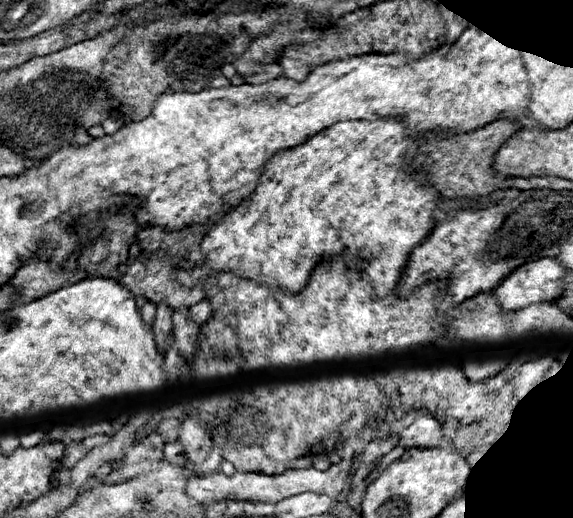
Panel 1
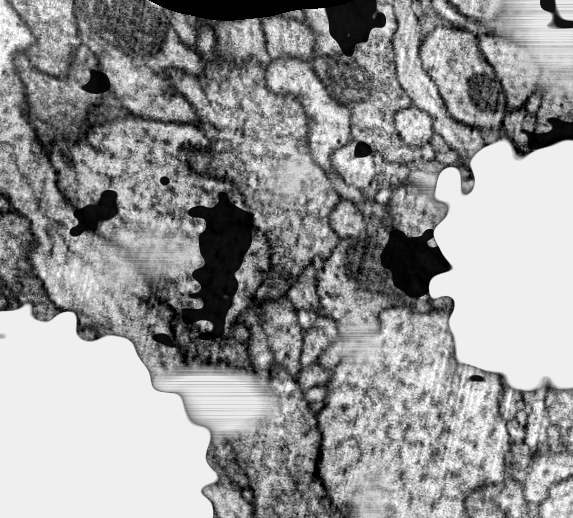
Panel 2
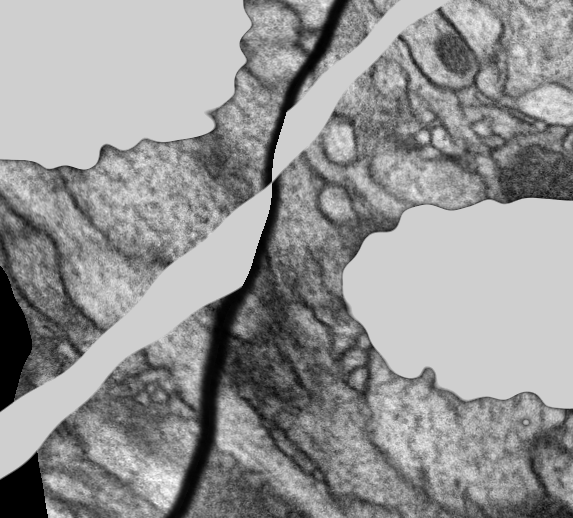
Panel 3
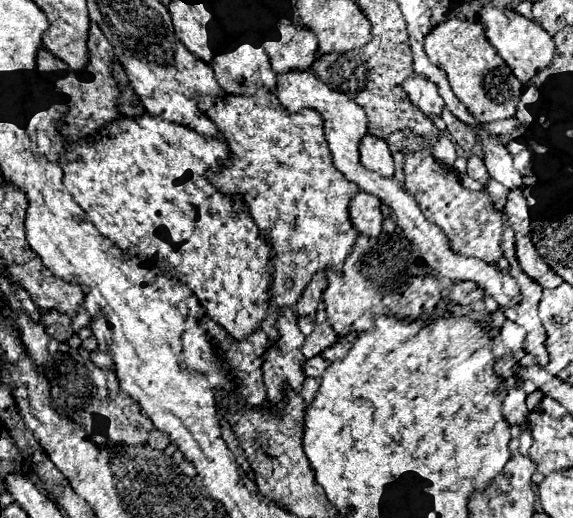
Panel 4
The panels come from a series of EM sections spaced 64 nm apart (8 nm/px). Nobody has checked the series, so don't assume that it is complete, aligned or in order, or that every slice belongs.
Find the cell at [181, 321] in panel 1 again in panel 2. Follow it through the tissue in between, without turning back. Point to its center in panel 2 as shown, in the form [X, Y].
[319, 339]

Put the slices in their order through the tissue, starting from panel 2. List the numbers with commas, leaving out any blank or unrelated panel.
2, 3, 4, 1

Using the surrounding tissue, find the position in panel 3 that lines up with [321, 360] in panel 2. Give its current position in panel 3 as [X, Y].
[353, 347]

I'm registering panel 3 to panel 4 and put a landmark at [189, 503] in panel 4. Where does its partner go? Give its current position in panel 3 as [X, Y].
[259, 515]

